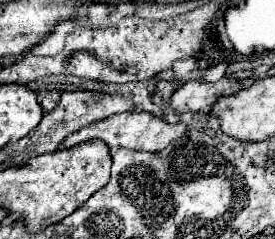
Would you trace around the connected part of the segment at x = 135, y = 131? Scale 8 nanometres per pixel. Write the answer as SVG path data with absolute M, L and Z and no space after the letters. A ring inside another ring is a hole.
M121 112L115 116L109 116L107 120L99 120L87 128L81 128L79 132L73 132L61 148L71 148L75 144L87 142L87 140L103 140L111 150L115 148L133 148L133 150L147 150L147 152L159 152L163 150L169 142L179 140L187 132L187 126L183 122L177 124L167 124L163 118L157 118L149 112Z

